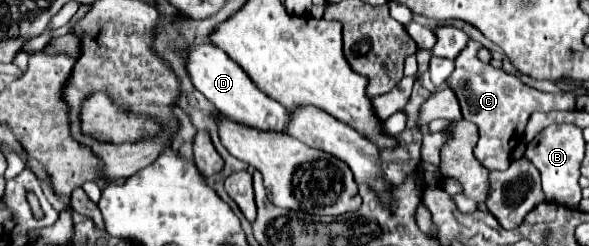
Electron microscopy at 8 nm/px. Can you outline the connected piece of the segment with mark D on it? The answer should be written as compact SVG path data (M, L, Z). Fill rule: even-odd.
M201 44L195 46L187 52L187 70L191 74L191 80L195 88L211 102L217 106L221 114L225 114L229 120L261 130L261 132L277 132L285 134L291 122L291 114L287 108L283 108L279 102L269 98L265 92L261 92L253 80L247 76L247 72L231 60L221 48L211 46L211 44Z

